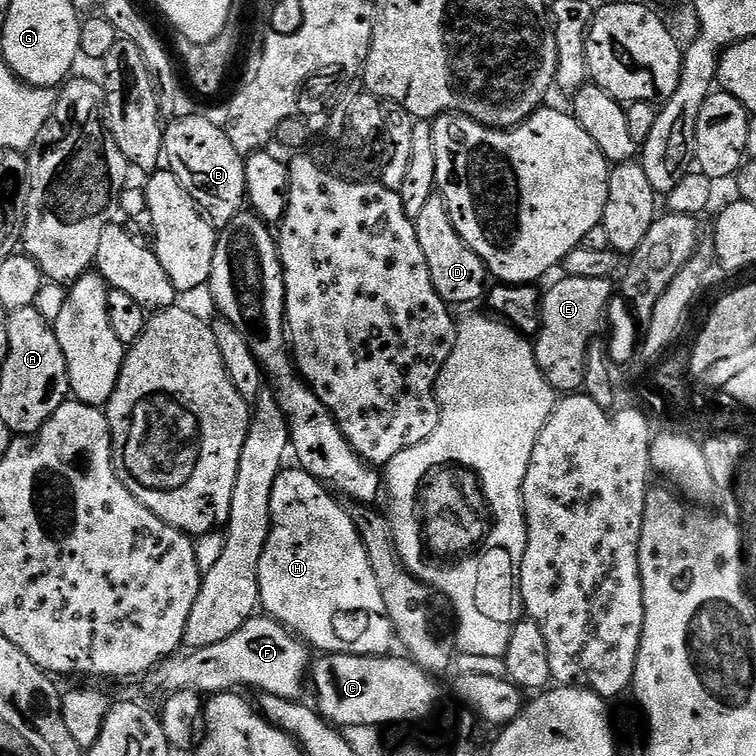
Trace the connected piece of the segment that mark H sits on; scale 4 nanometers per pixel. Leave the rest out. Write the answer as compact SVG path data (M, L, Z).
M288 466L274 478L274 490L270 490L270 518L272 528L258 566L260 608L295 632L305 644L313 649L320 648L316 650L321 653L389 655L393 651L394 631L388 617L388 602L382 598L382 590L378 590L378 578L374 578L374 570L370 570L366 546L343 503L309 472L299 466Z

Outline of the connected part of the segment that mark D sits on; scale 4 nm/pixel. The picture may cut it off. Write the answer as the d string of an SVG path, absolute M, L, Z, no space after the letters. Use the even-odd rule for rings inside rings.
M433 194L426 201L426 206L422 206L422 214L418 214L414 223L418 246L422 246L422 254L426 254L426 266L430 266L434 290L438 290L444 303L457 306L456 304L472 304L475 300L483 301L490 284L490 273L484 267L482 258L478 258L478 254L474 254L474 250L462 242L458 230L454 230L454 222L450 222L444 199L439 194Z

